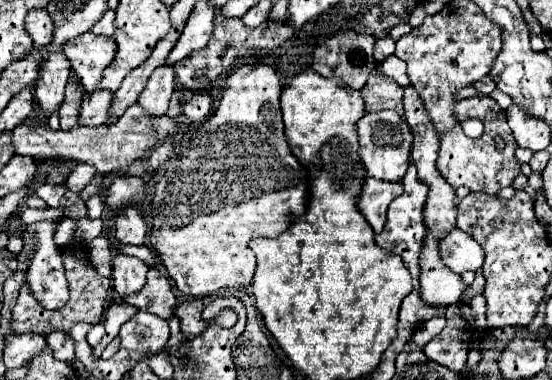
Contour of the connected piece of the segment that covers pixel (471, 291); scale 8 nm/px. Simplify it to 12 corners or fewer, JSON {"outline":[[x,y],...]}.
{"outline":[[476,270],[474,282],[466,288],[462,300],[480,294],[484,290],[482,270]]}

